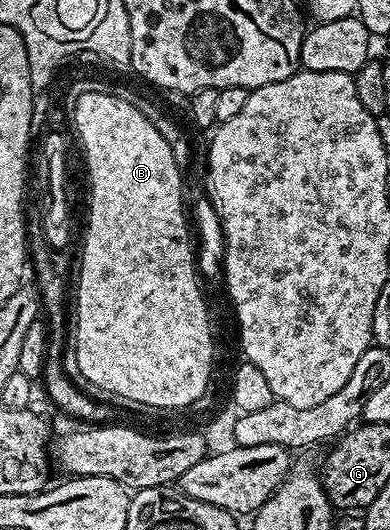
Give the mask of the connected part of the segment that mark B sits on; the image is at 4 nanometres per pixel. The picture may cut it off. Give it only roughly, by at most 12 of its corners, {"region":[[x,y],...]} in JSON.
{"region":[[85,93],[73,351],[95,387],[187,407],[211,319],[183,175]]}

